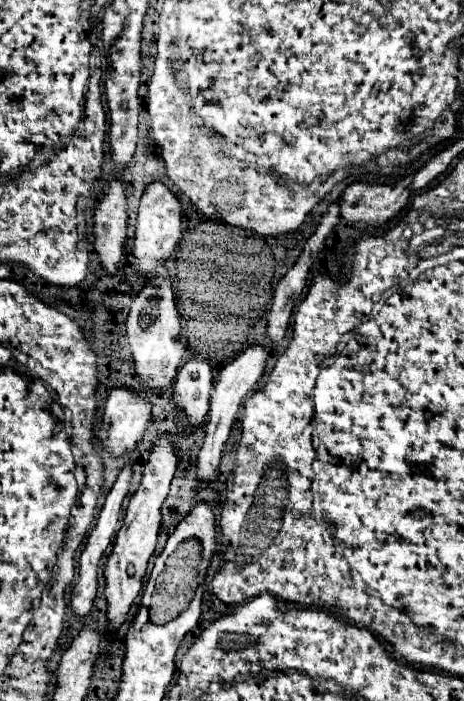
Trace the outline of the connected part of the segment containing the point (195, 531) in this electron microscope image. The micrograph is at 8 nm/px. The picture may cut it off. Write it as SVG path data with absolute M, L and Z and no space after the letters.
M200 501L186 517L184 521L178 523L176 531L170 535L168 539L168 549L162 551L162 555L156 559L156 571L160 571L164 567L164 557L168 557L168 553L172 553L172 549L176 549L176 541L184 541L186 537L200 537L204 539L204 575L207 575L207 567L210 565L210 557L214 553L214 513L210 509L210 505L206 505L204 501Z

